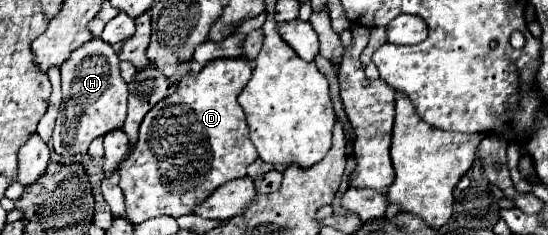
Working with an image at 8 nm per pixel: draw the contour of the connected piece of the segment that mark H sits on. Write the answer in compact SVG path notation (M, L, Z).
M92 38L72 50L62 64L62 104L52 136L52 146L60 156L68 158L86 152L96 136L122 126L126 118L128 88L120 76L118 62L120 60L108 42Z

